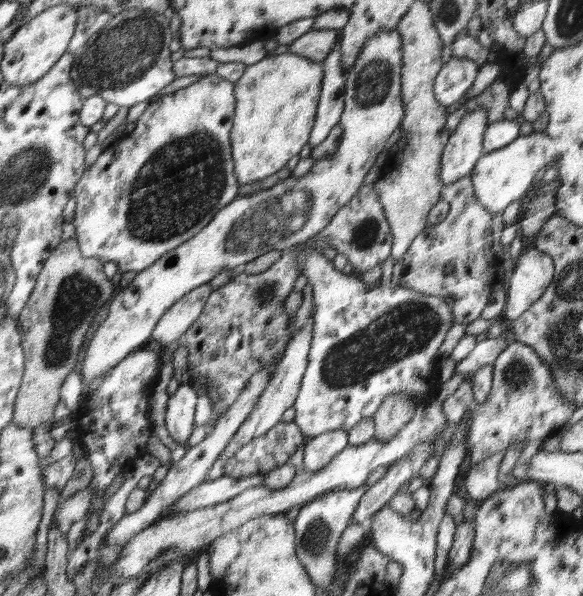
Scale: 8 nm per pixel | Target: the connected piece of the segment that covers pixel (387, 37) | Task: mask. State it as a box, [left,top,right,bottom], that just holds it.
[78,29,405,387]

